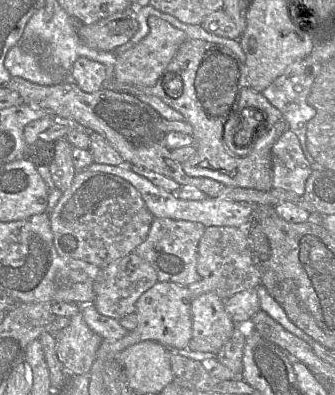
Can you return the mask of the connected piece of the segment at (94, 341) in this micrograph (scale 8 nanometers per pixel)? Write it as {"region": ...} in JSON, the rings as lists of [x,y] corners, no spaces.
{"region":[[[82,311],[70,317],[69,324],[54,335],[57,355],[66,369],[73,376],[89,374],[105,339],[87,325]]]}

